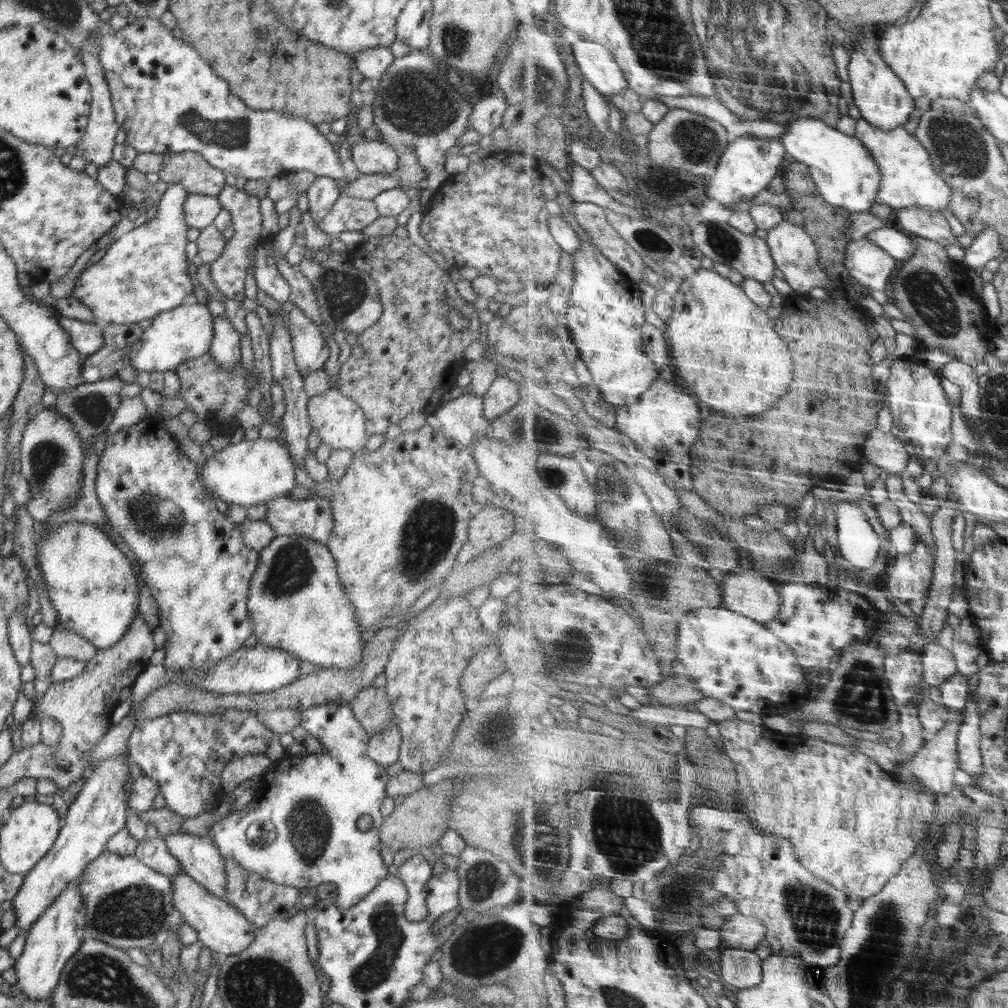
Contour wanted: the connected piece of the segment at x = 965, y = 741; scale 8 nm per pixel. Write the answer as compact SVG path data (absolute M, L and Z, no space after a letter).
M974 700L967 706L962 728L958 733L957 744L960 752L960 768L977 777L984 772L982 752L981 707Z

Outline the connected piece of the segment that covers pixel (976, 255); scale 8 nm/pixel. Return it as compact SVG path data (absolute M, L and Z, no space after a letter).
M991 226L973 241L963 262L974 269L982 270L990 260L1000 260L1002 255L1000 233Z

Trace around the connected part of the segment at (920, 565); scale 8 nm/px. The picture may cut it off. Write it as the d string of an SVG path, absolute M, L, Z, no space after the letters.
M916 540L914 553L899 555L889 566L890 592L903 602L928 599L934 585L936 558L922 540Z

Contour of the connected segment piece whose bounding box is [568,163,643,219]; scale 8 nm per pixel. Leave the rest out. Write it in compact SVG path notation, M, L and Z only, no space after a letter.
M568 163L568 165L573 175L571 191L574 202L593 203L634 219L643 217L642 211L636 212L635 208L624 206L618 200L614 200L615 198L600 184L591 170L577 163Z

